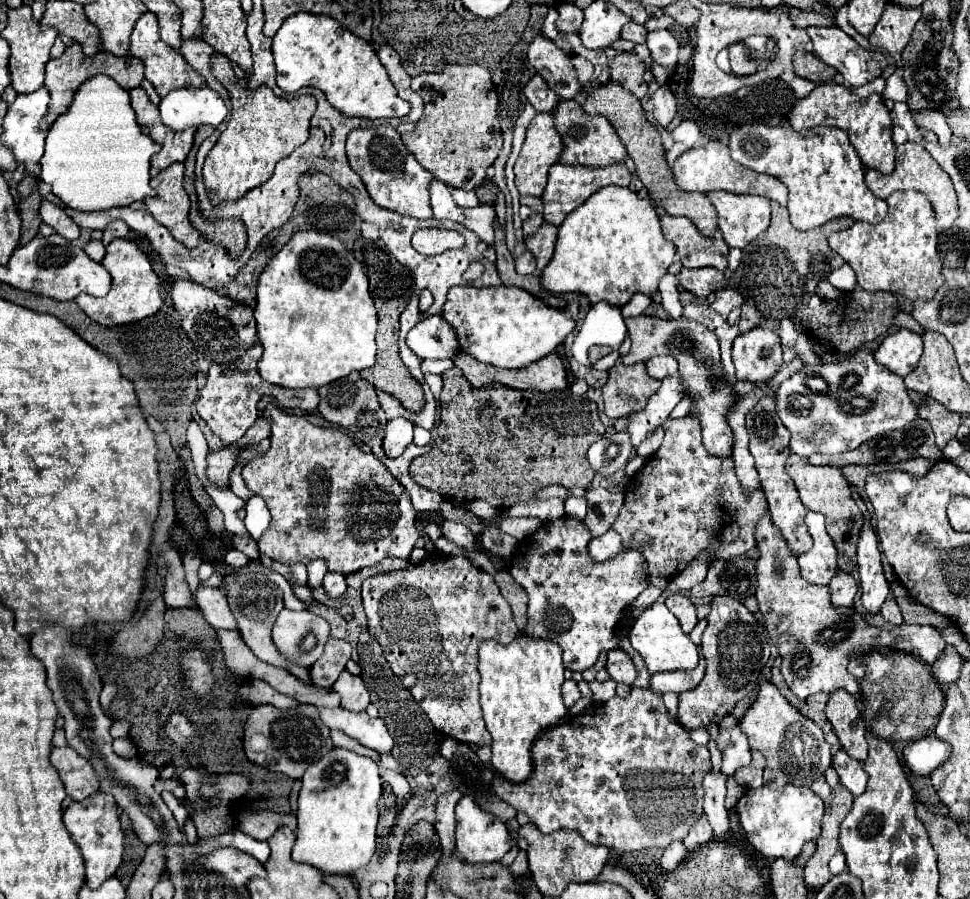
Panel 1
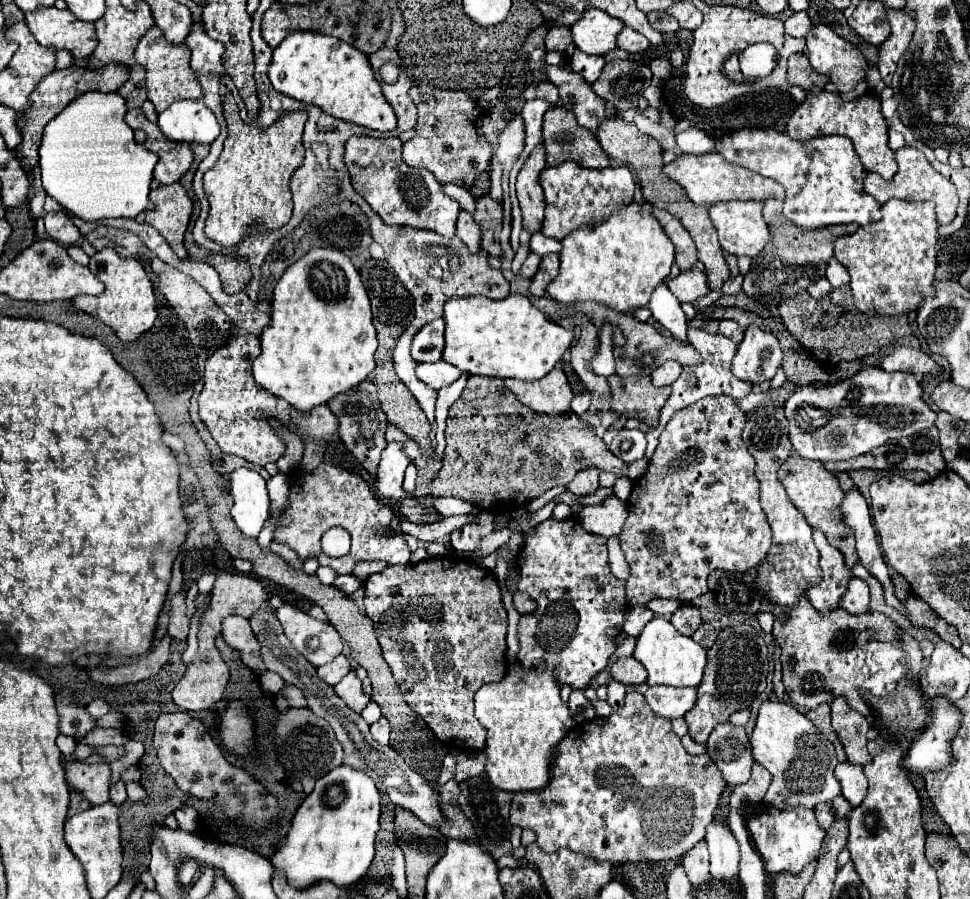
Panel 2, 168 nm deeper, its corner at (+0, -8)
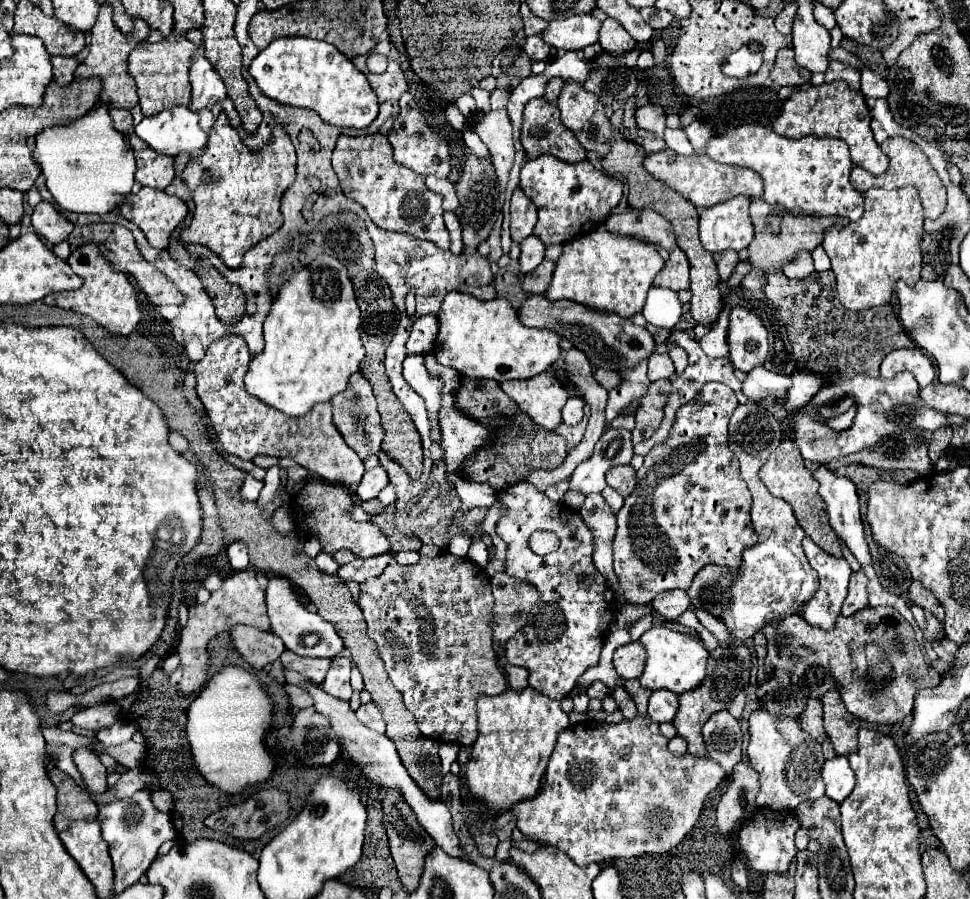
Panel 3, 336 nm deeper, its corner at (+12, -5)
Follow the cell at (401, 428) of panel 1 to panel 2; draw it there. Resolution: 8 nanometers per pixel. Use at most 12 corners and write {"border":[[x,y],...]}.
{"border":[[401,444],[383,450],[375,492],[379,500],[401,500],[409,464]]}

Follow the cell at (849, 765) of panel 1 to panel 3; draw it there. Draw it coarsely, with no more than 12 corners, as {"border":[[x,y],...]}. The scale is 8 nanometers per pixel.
{"border":[[847,757],[823,763],[827,797],[843,803],[855,787]]}

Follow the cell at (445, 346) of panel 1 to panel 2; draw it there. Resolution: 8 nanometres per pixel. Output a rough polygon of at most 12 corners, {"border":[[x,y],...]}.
{"border":[[445,320],[425,324],[413,338],[415,362],[439,362]]}

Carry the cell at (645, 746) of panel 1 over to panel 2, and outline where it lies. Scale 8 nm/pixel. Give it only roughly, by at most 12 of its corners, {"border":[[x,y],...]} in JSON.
{"border":[[643,694],[573,728],[509,822],[549,854],[675,860],[727,782]]}

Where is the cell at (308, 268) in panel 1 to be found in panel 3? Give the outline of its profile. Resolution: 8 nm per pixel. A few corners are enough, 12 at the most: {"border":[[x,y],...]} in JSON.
{"border":[[345,265],[291,275],[245,389],[299,417],[365,357]]}

